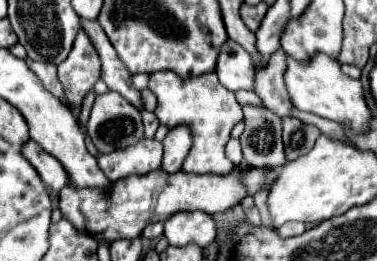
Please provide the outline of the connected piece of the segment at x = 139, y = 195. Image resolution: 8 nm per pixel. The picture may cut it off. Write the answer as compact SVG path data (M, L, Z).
M245 166L233 168L229 174L165 174L163 170L155 170L145 174L143 178L123 178L123 182L115 182L111 192L99 190L75 190L73 186L61 188L59 208L63 218L75 224L81 230L87 230L97 240L119 240L119 238L135 238L143 232L143 228L151 222L165 222L167 218L179 212L201 210L207 214L219 214L243 204L247 196L255 196L263 188L271 188L275 172L269 166Z

